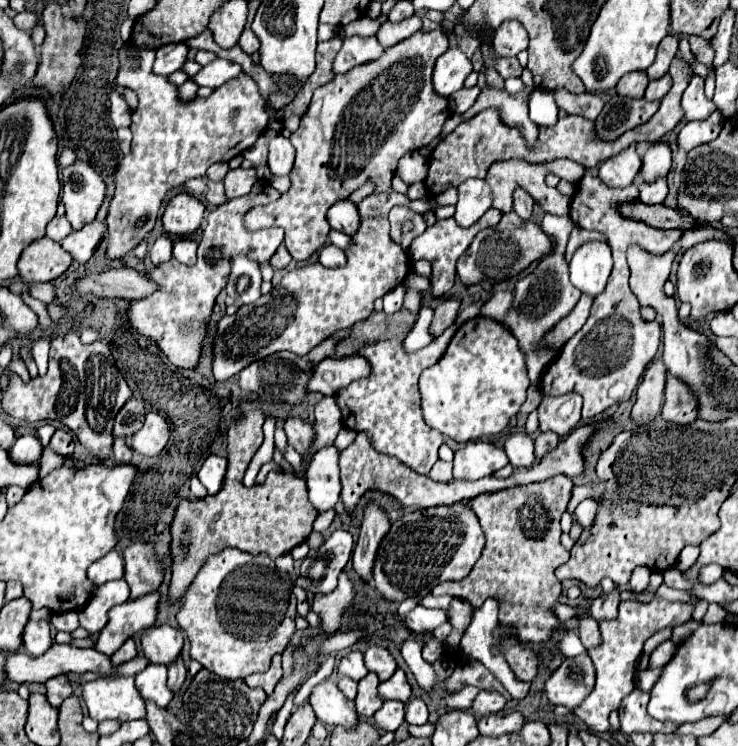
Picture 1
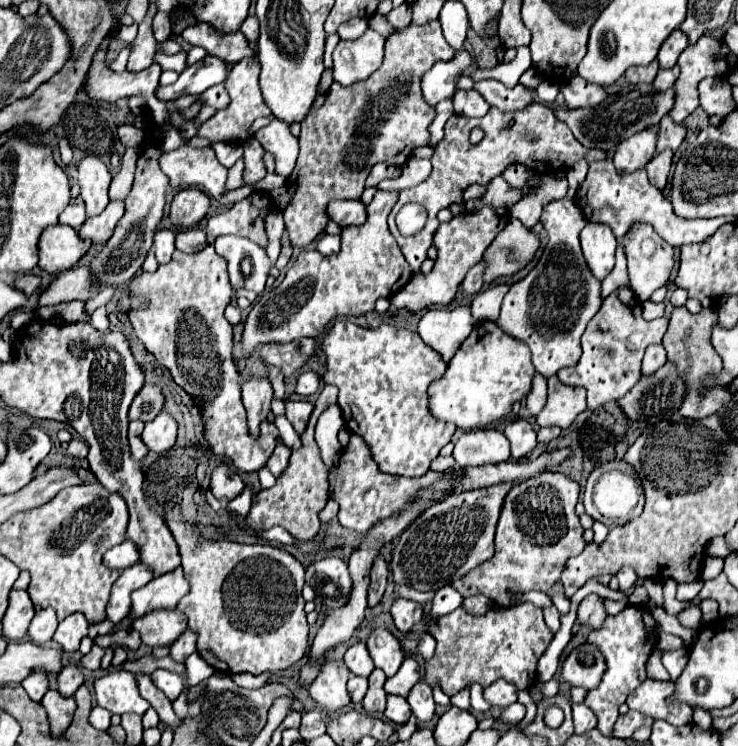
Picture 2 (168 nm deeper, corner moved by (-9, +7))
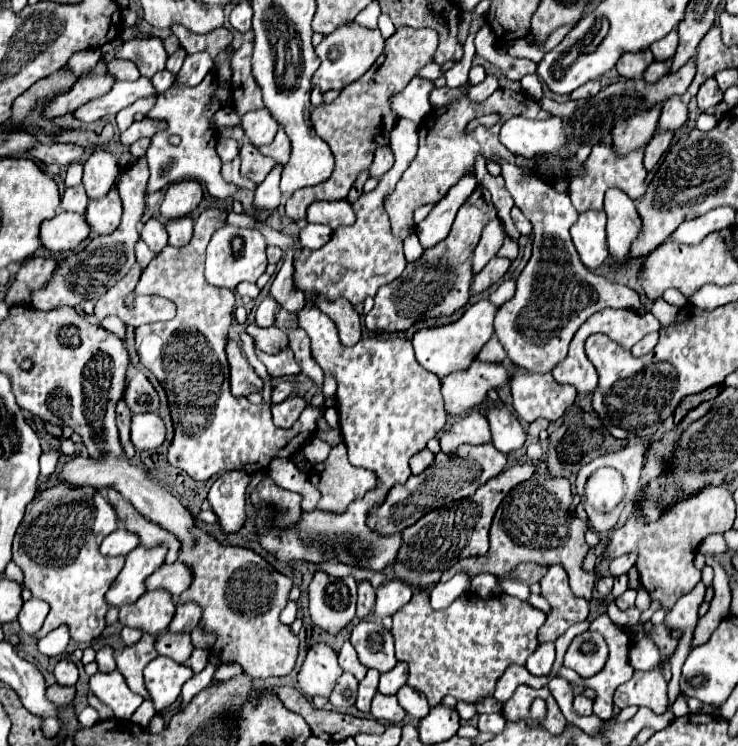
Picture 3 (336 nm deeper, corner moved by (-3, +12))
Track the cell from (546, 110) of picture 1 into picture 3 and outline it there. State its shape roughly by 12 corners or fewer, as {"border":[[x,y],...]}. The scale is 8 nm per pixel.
{"border":[[535,74],[521,80],[527,98],[539,101],[543,84]]}

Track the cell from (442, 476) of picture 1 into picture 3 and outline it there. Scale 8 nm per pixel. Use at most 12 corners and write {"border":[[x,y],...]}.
{"border":[[417,452],[409,460],[411,472],[421,474],[431,462],[433,452]]}

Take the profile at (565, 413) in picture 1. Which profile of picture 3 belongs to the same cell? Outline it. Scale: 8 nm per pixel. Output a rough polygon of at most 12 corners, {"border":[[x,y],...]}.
{"border":[[513,372],[513,408],[525,422],[555,422],[575,388],[551,374]]}

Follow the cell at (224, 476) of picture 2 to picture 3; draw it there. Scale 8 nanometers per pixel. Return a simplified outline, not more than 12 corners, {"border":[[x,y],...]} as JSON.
{"border":[[225,472],[207,500],[225,534],[245,524],[245,472]]}

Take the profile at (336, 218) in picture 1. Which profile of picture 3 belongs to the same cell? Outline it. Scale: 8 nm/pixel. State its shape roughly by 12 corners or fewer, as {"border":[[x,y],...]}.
{"border":[[347,200],[313,202],[307,222],[333,230],[355,222]]}

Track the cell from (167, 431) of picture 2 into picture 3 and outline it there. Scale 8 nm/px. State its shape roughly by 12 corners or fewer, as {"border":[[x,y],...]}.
{"border":[[135,414],[131,442],[155,450],[165,440],[159,414]]}

